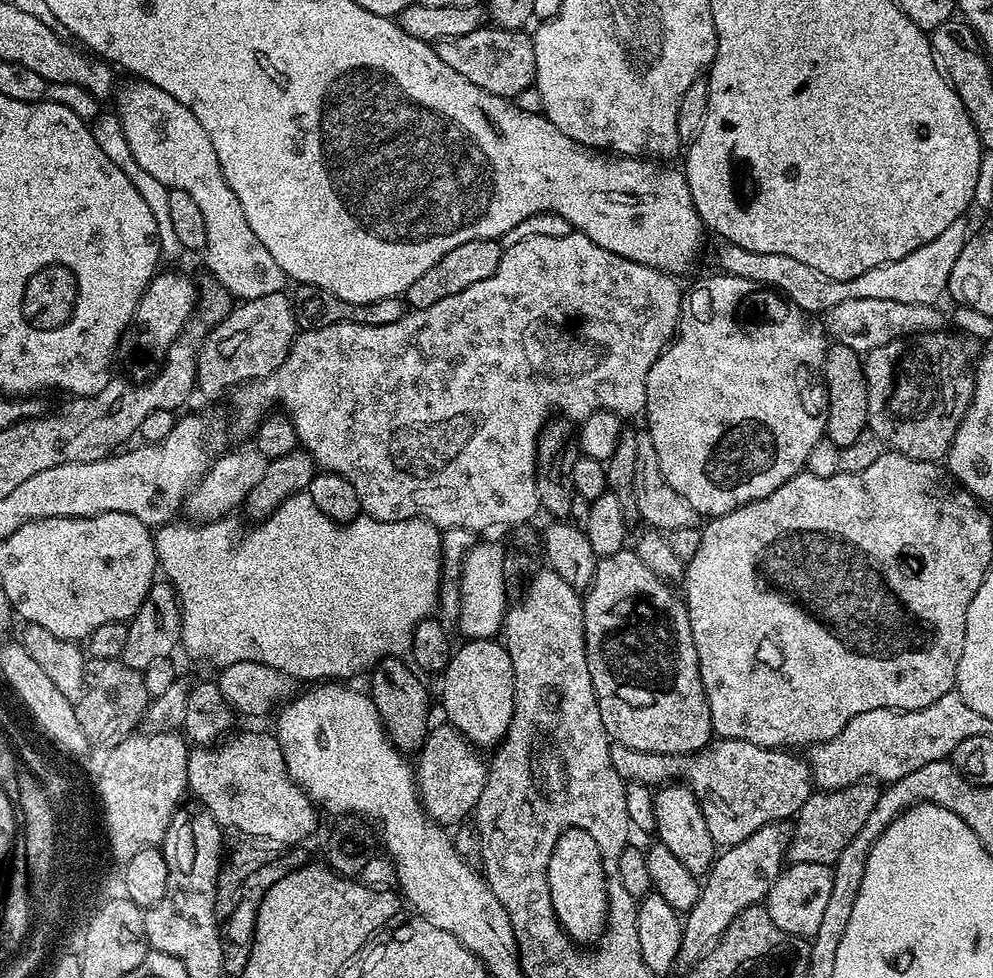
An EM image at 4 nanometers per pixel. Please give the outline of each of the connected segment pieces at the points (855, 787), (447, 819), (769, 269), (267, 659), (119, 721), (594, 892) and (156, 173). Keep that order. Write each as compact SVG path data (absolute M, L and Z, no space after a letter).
M872 782L851 784L833 792L813 791L812 796L806 798L806 802L791 821L792 837L788 843L787 863L835 864L838 854L846 850L850 838L854 838L854 834L862 830L862 822L866 822L870 810L874 810L874 802L878 802L880 794L881 789Z
M440 722L437 728L436 725L429 727L428 737L414 760L414 775L420 805L435 824L456 826L475 813L478 798L482 798L482 786L486 786L488 777L488 764L485 757L483 760L479 755L483 756L451 724Z
M958 219L946 226L946 230L942 230L934 242L918 246L918 250L906 254L906 258L874 266L874 270L866 270L866 274L858 274L858 278L849 280L828 280L826 274L818 274L814 266L786 258L786 254L758 254L754 250L746 250L727 242L717 243L716 260L720 263L721 273L765 284L809 314L827 313L840 302L854 298L886 298L895 302L935 305L939 296L943 297L947 293L950 270L954 270L954 261L958 259L958 254L962 254L962 246L970 235L970 228L964 223L963 219Z
M302 491L302 492L298 492L298 493L296 493L296 494L294 494L294 495L293 495L293 496L292 496L292 497L287 497L287 498L285 498L285 500L284 500L284 501L283 501L283 502L282 502L282 503L281 503L281 505L280 505L280 506L278 506L278 508L277 508L277 509L275 509L275 510L273 510L273 512L272 512L272 513L271 513L271 514L269 514L269 516L268 516L268 517L266 517L266 518L265 518L265 519L264 519L264 520L262 520L262 521L259 521L259 523L257 523L257 524L256 524L256 525L255 525L255 527L254 527L254 528L256 528L256 529L254 529L254 530L253 530L253 532L252 532L252 533L250 533L250 534L249 534L249 536L248 536L248 537L246 537L246 538L245 538L245 540L244 540L244 541L242 541L242 542L241 542L241 544L240 544L240 545L238 545L238 546L237 546L237 548L236 548L236 524L235 524L235 522L234 522L234 521L232 521L232 518L221 518L221 519L219 519L219 520L210 520L210 521L207 521L207 522L187 522L187 523L188 523L188 524L180 524L180 523L176 523L176 522L173 522L173 523L170 523L170 524L165 524L165 525L164 525L164 527L162 527L162 528L158 528L158 529L155 529L155 532L154 532L154 539L155 539L155 541L156 541L156 563L157 563L157 565L158 565L158 568L159 568L159 571L160 571L160 572L161 572L161 573L162 573L162 576L163 576L163 579L165 579L165 580L167 580L167 581L168 581L168 583L169 583L169 584L171 584L171 585L172 585L172 588L173 588L173 589L174 589L174 590L175 590L175 592L176 592L176 597L178 597L178 599L180 599L180 642L179 642L179 647L180 647L180 648L181 648L181 649L182 649L182 652L183 652L183 648L184 648L184 652L185 652L185 654L186 654L186 655L188 655L188 656L189 656L189 658L190 658L190 659L192 659L192 660L205 660L205 662L206 662L206 663L208 663L208 664L213 664L213 666L214 666L214 668L213 668L213 669L216 669L216 670L219 670L219 669L222 669L222 668L225 668L225 667L226 667L226 666L230 666L230 665L231 665L231 664L233 664L233 663L234 663L234 662L262 662L262 663L263 663L263 664L265 664L265 665L266 665L266 666L270 666L270 667L271 667L271 668L273 668L273 669L274 669L274 670L278 670L278 671L279 671L279 672L281 672L281 673L282 673L282 674L286 674L286 675L287 675L287 676L292 676L292 677L293 677L293 678L294 678L294 679L296 679L296 681L298 681L298 682L336 682L336 681L339 681L339 680L340 680L340 679L341 679L341 678L348 678L348 677L344 677L344 676L356 676L356 675L358 675L358 674L359 674L359 672L364 672L364 671L365 671L365 672L364 672L364 673L367 673L367 672L368 672L368 671L369 671L369 669L371 669L371 668L372 668L372 667L373 667L373 666L374 666L374 665L375 665L375 664L377 664L377 663L378 663L378 662L379 662L379 661L380 661L380 660L382 660L382 659L384 659L384 657L386 657L386 656L399 656L399 657L403 657L403 656L404 656L404 655L405 655L405 653L407 653L407 652L408 652L408 651L409 651L409 649L411 649L411 646L412 646L412 635L413 635L413 634L414 634L414 626L418 626L418 622L422 622L422 621L423 621L423 620L427 620L427 619L429 619L429 617L431 617L431 616L432 616L432 615L433 615L433 613L435 613L435 612L432 612L432 611L434 611L434 610L435 610L435 608L436 608L436 599L438 599L438 598L439 598L439 596L440 596L440 536L442 536L442 532L441 532L441 529L439 529L439 528L437 528L437 527L436 527L436 525L435 525L435 524L432 524L432 523L431 523L431 522L430 522L430 521L428 521L428 520L376 520L376 519L374 519L374 517L373 517L373 516L370 516L370 515L367 515L367 514L361 514L361 515L359 515L359 516L357 516L357 517L356 517L356 519L354 519L354 520L352 520L352 521L351 521L351 522L350 522L350 523L348 523L348 524L335 524L335 523L334 523L334 521L333 521L333 520L331 520L331 519L330 519L330 518L326 518L326 514L322 514L322 510L318 510L318 506L314 506L314 502L313 502L313 501L312 501L312 500L311 500L311 499L310 499L310 497L308 497L308 493L307 493L307 491Z
M89 659L84 665L82 698L78 698L74 703L78 726L82 726L82 734L86 734L89 745L93 749L107 750L118 746L118 742L133 735L141 727L148 711L150 697L141 669L126 666L121 659Z
M567 828L554 842L548 863L548 885L552 909L565 934L584 946L599 941L608 922L608 883L598 842L586 830Z
M139 78L129 81L114 96L114 112L120 118L126 143L138 166L151 177L158 178L168 189L184 190L194 198L205 222L202 256L208 267L207 275L240 302L285 291L286 277L282 266L274 262L274 254L270 254L270 250L262 246L258 234L250 230L242 202L238 202L238 194L230 190L222 166L218 166L218 154L214 154L210 134L202 130L202 122L198 122L178 98L166 94L166 90Z

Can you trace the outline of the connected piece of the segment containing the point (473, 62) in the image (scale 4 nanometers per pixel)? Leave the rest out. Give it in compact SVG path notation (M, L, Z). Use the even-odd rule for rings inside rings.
M485 26L458 38L437 40L434 47L446 66L458 70L466 82L474 82L474 86L495 96L516 98L531 89L536 79L534 46L531 35L524 30Z

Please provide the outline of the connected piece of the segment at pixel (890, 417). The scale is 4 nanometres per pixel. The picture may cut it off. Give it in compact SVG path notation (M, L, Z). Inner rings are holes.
M951 331L922 332L904 336L863 357L864 377L868 391L868 428L891 451L915 460L940 462L954 442L954 434L972 400L974 368L968 364L964 348L951 336Z

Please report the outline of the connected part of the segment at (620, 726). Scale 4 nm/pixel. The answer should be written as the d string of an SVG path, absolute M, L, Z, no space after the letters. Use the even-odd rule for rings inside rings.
M625 550L618 554L599 557L594 570L592 587L582 596L584 602L584 645L586 646L586 662L590 666L590 682L594 686L598 710L602 714L602 726L606 726L609 737L615 743L630 746L634 750L687 756L706 747L713 739L714 733L706 690L702 686L698 650L694 646L694 634L690 630L688 605L685 604L683 595L677 589L675 592L672 588L675 587L669 581L658 578L658 574L654 574L654 570L650 570L650 566L646 566L646 562L642 562L642 558L638 558L635 551Z

